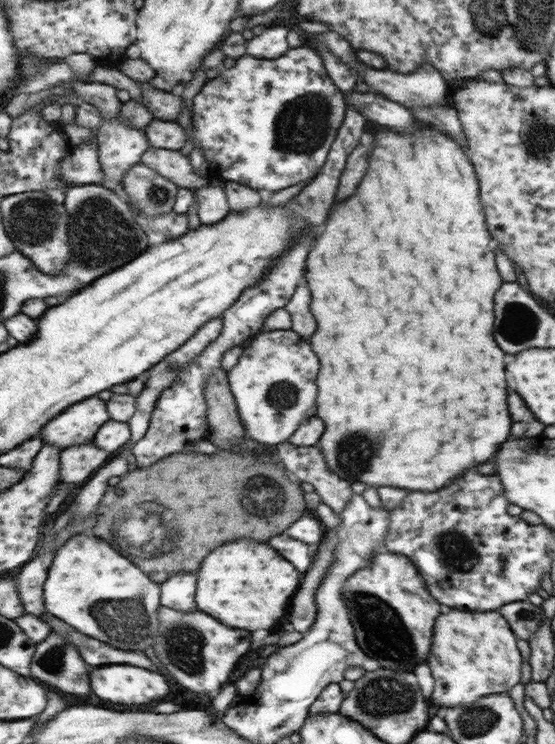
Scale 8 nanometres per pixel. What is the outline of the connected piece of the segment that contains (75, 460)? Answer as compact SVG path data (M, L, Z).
M95 442L81 444L61 453L62 482L75 484L88 482L108 462L109 452L97 448Z

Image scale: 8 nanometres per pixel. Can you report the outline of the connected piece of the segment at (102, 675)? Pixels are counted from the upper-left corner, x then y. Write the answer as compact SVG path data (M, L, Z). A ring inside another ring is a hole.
M131 664L101 666L91 672L91 682L99 698L127 706L149 704L171 692L163 674Z

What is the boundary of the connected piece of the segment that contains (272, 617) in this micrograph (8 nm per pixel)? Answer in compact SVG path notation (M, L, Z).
M239 540L215 548L199 572L197 604L199 610L215 616L223 624L241 630L275 630L289 614L291 600L301 586L301 571L295 570L269 544Z

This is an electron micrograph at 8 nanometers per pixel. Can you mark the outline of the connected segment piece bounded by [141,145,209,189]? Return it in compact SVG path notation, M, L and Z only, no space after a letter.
M150 146L141 156L141 162L157 171L161 176L171 179L177 186L200 189L209 182L207 177L199 176L189 156L179 150L169 150Z

